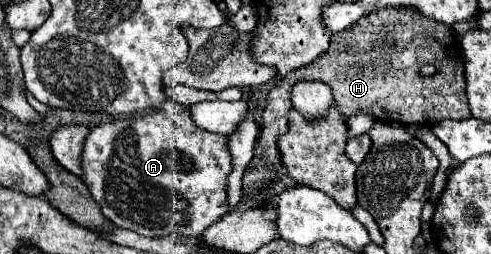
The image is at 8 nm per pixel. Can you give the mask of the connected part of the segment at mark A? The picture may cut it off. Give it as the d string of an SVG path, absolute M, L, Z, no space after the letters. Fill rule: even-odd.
M166 99L162 107L144 117L114 119L92 127L82 147L80 167L80 179L88 187L92 199L100 205L102 215L112 225L136 231L144 237L168 237L168 229L170 233L180 235L202 235L208 225L228 211L224 209L224 185L232 165L226 149L226 137L200 129L188 107L172 99Z

